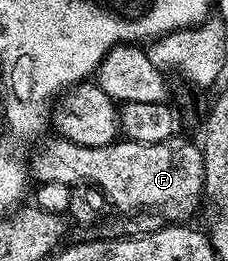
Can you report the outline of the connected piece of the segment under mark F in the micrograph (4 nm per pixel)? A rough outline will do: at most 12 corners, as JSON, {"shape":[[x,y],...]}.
{"shape":[[45,140],[40,183],[95,185],[113,210],[188,209],[199,144]]}

